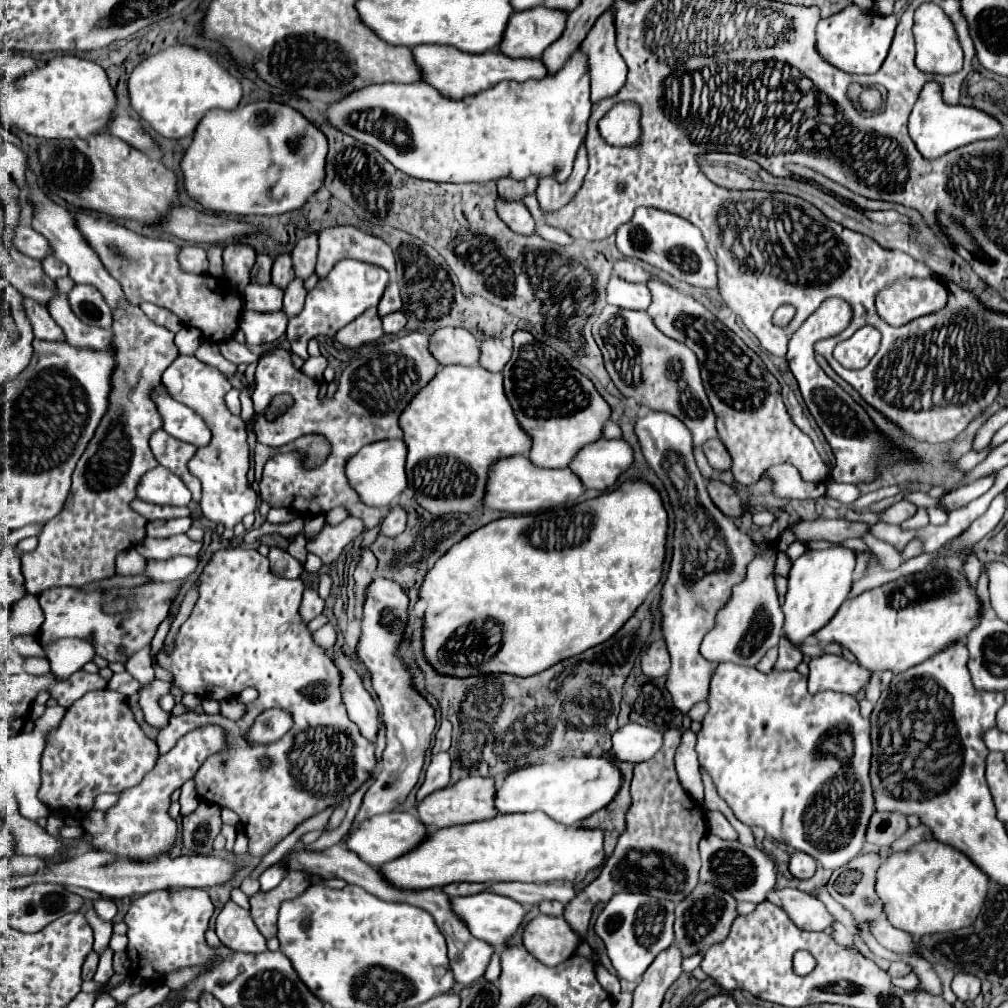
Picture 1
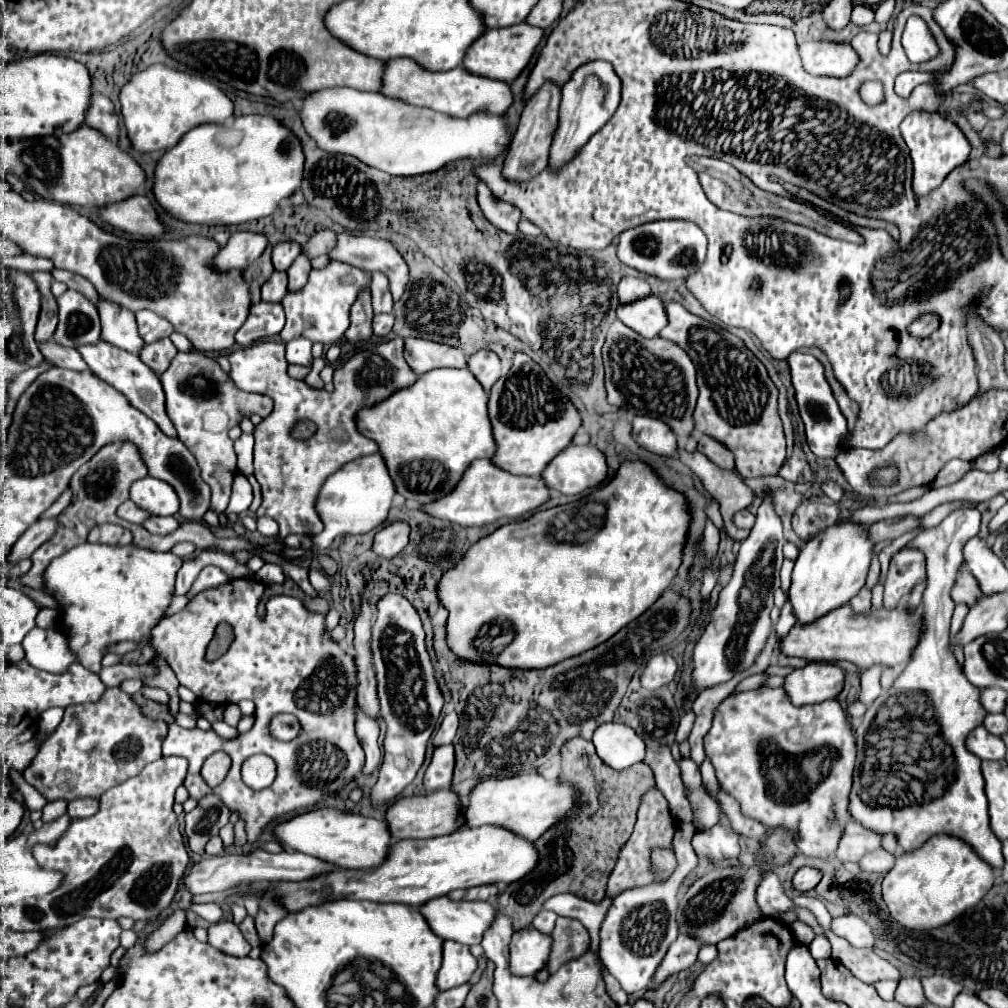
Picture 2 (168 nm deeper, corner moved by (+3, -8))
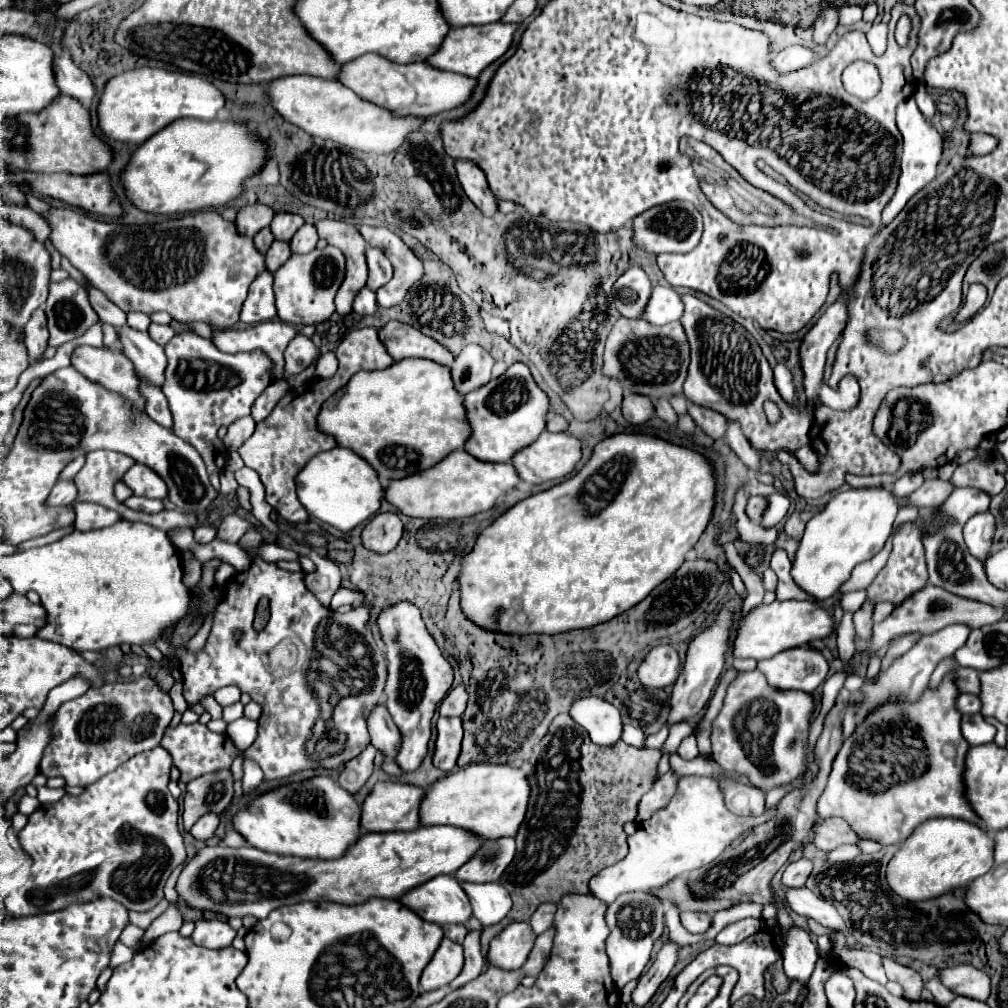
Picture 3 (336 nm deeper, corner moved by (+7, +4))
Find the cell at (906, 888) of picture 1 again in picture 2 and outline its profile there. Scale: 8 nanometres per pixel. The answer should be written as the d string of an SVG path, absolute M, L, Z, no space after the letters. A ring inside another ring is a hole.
M932 835L920 849L902 853L882 881L882 897L894 921L906 929L942 927L970 909L994 885L996 871L962 839Z

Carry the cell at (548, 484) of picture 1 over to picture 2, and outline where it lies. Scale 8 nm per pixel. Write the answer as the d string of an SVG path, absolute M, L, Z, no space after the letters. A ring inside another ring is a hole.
M476 459L448 495L432 501L430 505L422 505L422 511L434 519L450 521L460 527L482 527L502 517L514 519L524 513L536 511L542 503L548 501L548 497L550 489L540 477L518 477L512 473L504 473L502 469L492 465L490 459Z

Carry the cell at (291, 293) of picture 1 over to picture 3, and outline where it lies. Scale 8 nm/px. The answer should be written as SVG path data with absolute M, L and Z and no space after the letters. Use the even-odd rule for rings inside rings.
M302 225L296 231L296 235L292 237L290 249L292 249L294 255L304 255L304 253L310 253L316 247L316 241L318 241L318 233L316 233L314 225Z

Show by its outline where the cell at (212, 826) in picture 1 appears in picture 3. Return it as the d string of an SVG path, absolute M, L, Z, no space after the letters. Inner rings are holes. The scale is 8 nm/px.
M216 771L192 779L184 795L184 829L190 831L192 825L206 813L222 813L232 801L232 773Z

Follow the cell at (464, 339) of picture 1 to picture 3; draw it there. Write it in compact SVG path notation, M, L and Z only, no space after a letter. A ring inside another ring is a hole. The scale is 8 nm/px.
M390 321L378 333L380 333L380 341L386 345L386 349L394 357L394 361L408 359L408 357L432 359L442 365L452 365L452 361L454 361L454 355L448 349L444 349L444 345L440 345L432 337L420 333L412 325L404 325L400 321Z

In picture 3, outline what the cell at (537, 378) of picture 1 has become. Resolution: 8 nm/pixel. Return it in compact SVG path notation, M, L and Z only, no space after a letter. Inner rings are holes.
M514 363L502 377L464 395L464 407L468 421L472 421L472 439L466 441L466 451L480 461L506 463L546 429L550 397L536 385L526 363Z

